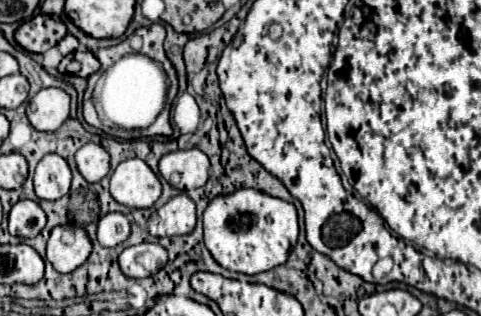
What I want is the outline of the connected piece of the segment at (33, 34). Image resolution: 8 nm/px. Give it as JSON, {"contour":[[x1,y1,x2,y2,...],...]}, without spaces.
{"contour":[[34,16,16,30,16,42,28,50,44,54,48,48,56,46,68,34,64,22,56,16]]}

